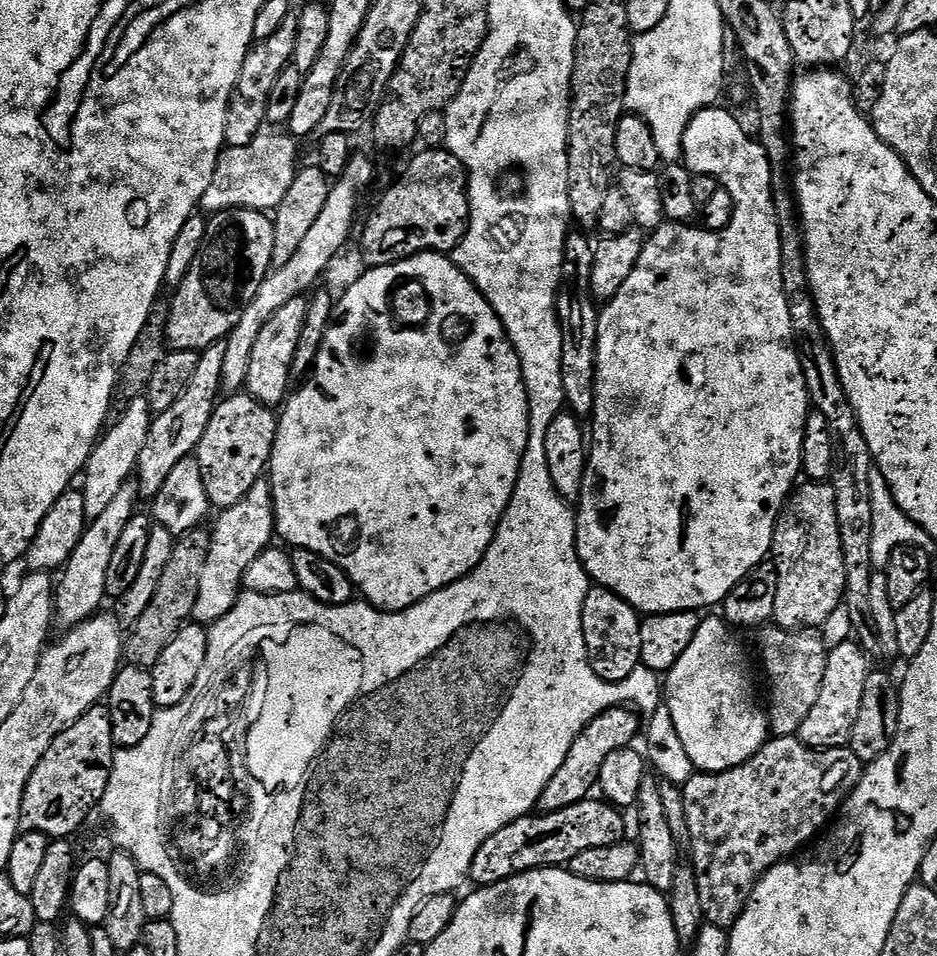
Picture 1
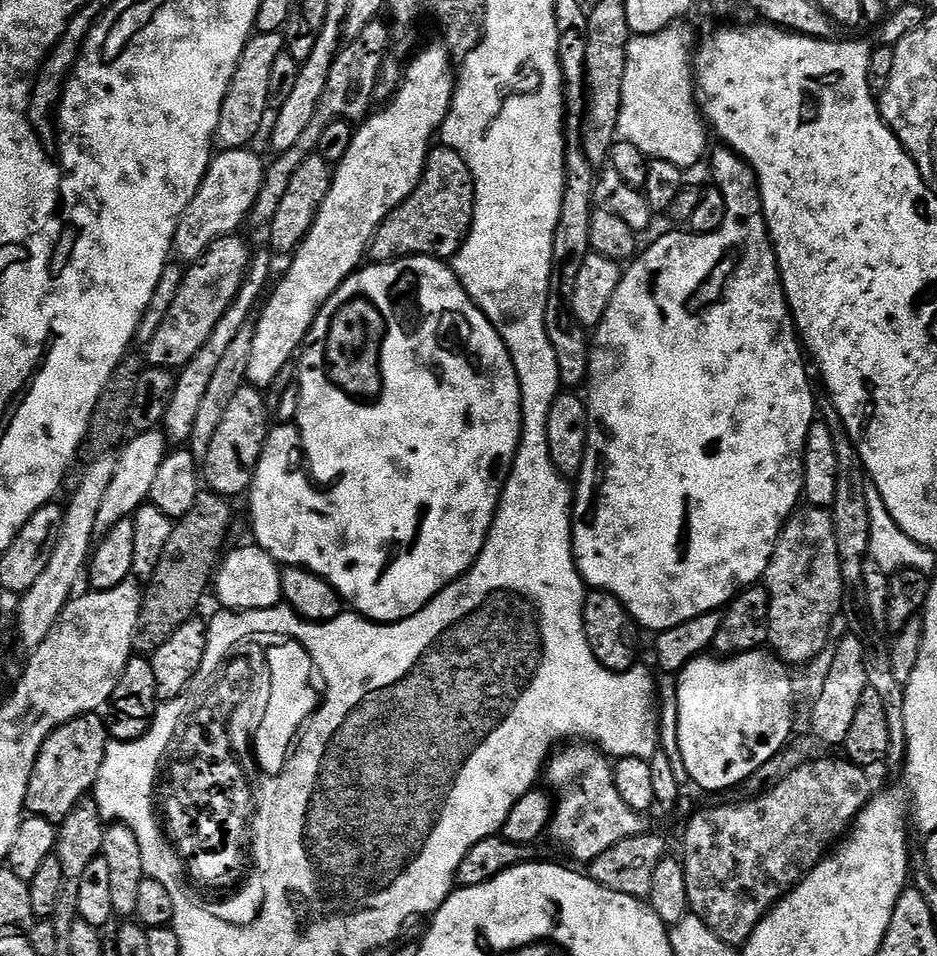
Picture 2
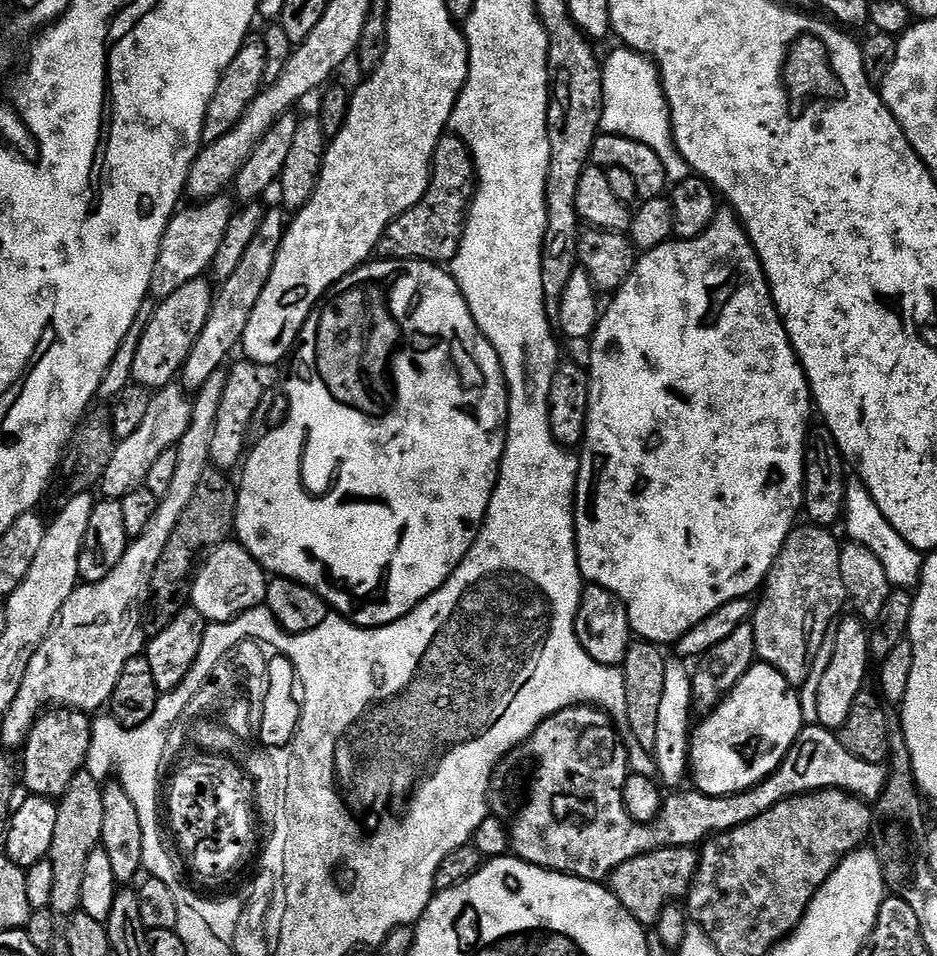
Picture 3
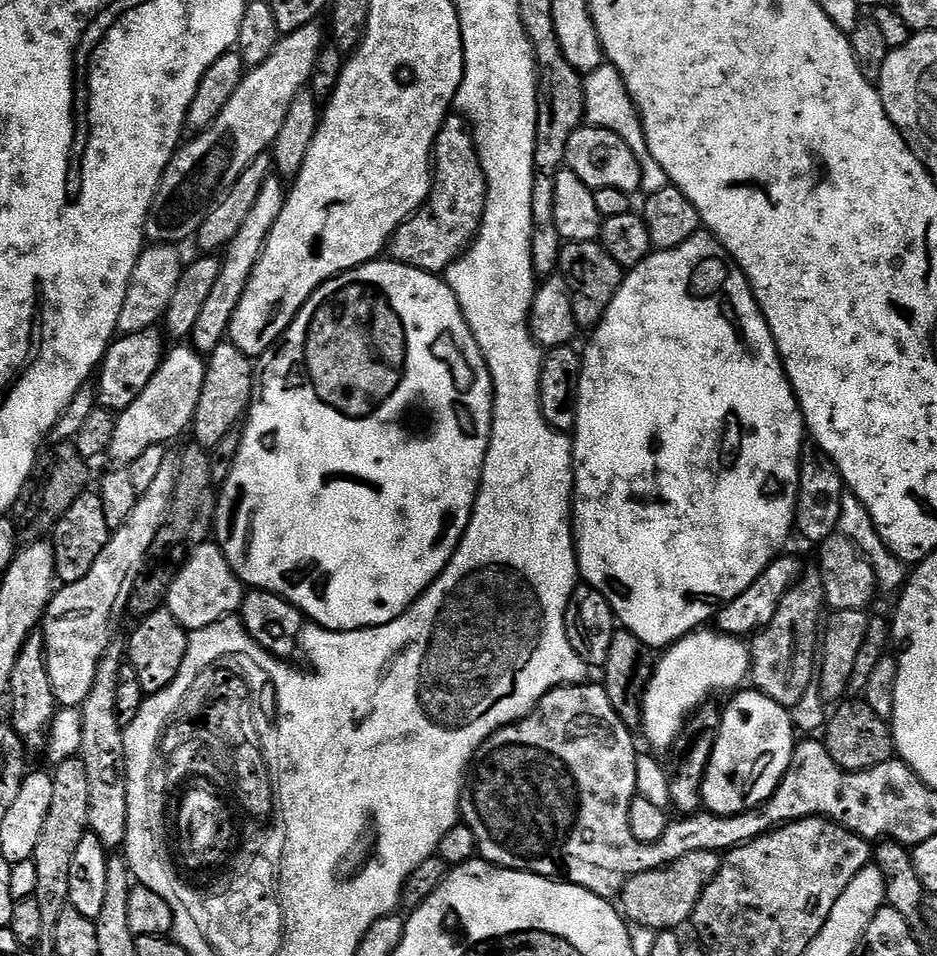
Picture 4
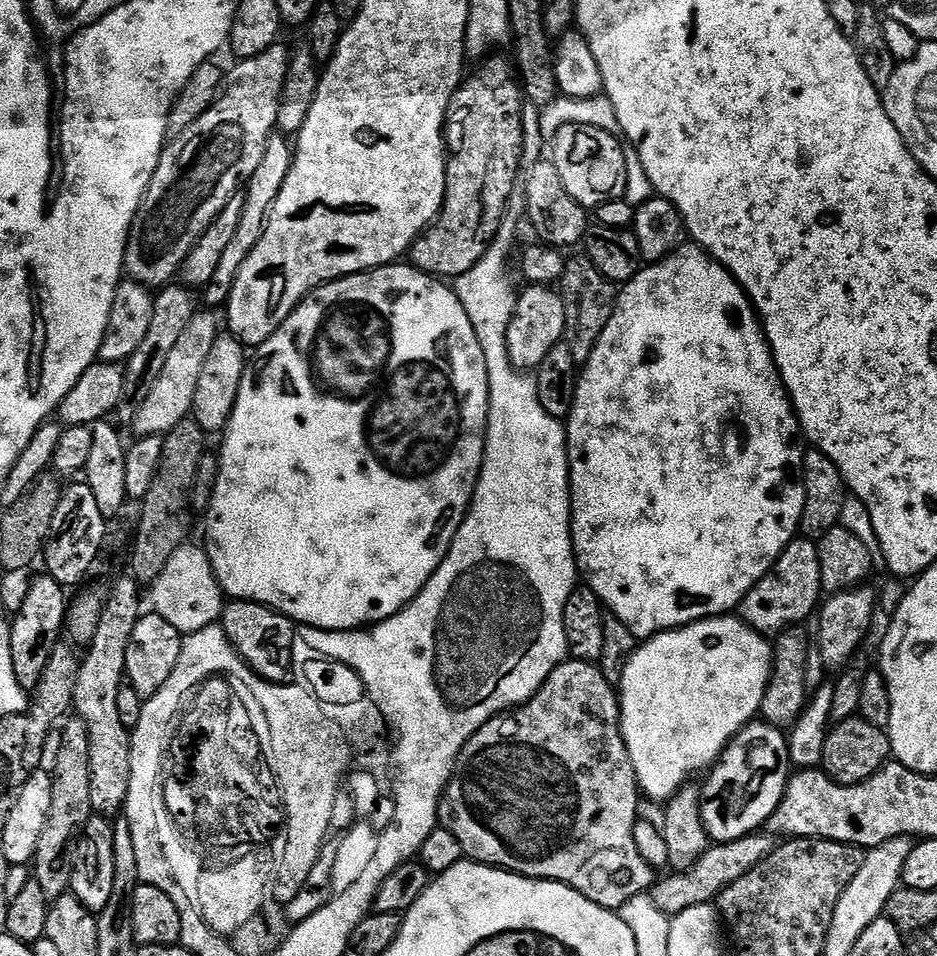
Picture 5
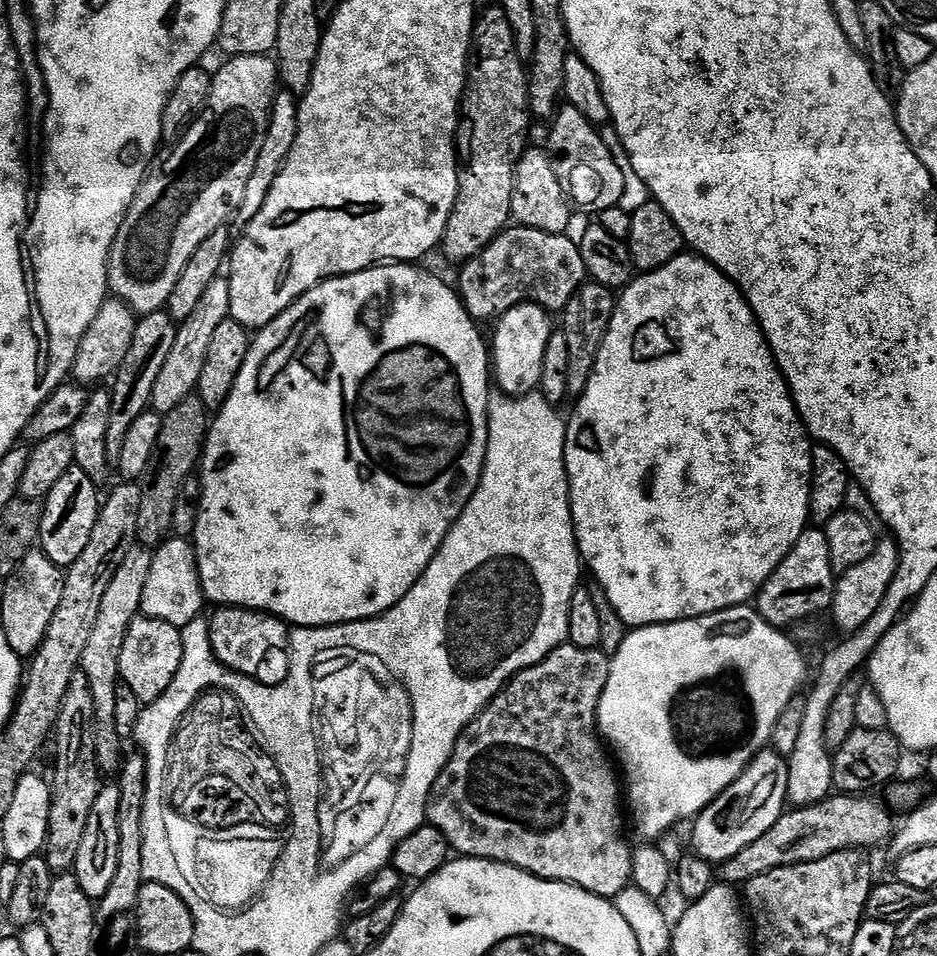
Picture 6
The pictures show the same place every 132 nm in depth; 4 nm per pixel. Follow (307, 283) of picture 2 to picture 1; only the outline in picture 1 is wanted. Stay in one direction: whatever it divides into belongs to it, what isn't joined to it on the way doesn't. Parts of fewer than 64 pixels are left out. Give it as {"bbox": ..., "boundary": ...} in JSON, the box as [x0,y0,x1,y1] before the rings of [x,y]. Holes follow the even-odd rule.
{"bbox":[246,298,309,406],"boundary":[[[304,298],[286,302],[286,306],[282,306],[282,310],[278,310],[278,314],[270,318],[270,322],[266,322],[262,334],[258,334],[258,342],[254,342],[254,354],[250,354],[250,374],[246,392],[259,404],[280,406],[289,397],[290,389],[294,384],[291,363],[295,360],[295,351],[298,350],[303,323],[307,320],[308,306],[309,301]]]}

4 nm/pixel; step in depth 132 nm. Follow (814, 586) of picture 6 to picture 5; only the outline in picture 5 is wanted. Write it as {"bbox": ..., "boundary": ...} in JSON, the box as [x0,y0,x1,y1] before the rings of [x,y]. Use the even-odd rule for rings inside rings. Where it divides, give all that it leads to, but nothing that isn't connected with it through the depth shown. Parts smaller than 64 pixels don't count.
{"bbox":[738,538,822,634],"boundary":[[[797,538],[786,546],[786,550],[776,560],[771,572],[757,582],[745,595],[744,600],[738,609],[739,619],[748,624],[756,632],[761,634],[779,634],[793,626],[800,626],[800,623],[808,615],[815,613],[822,603],[822,566],[818,562],[818,547],[813,541],[807,538]]]}

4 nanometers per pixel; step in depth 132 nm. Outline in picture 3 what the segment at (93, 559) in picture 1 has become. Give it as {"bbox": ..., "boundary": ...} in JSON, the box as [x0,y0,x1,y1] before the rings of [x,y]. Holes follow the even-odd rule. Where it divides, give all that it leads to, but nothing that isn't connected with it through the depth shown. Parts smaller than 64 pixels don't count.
{"bbox":[102,383,193,500],"boundary":[[[179,383],[167,384],[153,395],[150,408],[142,424],[125,440],[117,443],[114,454],[110,458],[110,466],[106,466],[106,474],[102,481],[103,495],[110,500],[123,500],[135,488],[141,487],[150,474],[150,466],[158,459],[158,454],[175,448],[180,443],[182,434],[190,426],[193,397]]]}

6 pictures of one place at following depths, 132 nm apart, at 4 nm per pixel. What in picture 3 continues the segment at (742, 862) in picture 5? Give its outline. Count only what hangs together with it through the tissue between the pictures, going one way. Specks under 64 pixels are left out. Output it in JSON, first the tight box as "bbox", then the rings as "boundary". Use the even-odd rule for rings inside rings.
{"bbox":[610,847,700,926],"boundary":[[[695,847],[663,848],[650,854],[638,854],[630,862],[622,862],[610,877],[610,887],[618,902],[630,910],[638,923],[654,926],[667,904],[683,901],[692,887],[692,880],[700,869],[700,857]]]}

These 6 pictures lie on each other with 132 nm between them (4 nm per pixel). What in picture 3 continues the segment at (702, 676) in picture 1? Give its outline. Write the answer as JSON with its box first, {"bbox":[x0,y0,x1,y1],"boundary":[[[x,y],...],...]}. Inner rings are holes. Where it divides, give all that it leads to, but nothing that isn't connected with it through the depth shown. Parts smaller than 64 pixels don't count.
{"bbox":[690,662,806,796],"boundary":[[[757,662],[752,665],[750,670],[746,670],[746,674],[738,682],[738,686],[734,686],[732,693],[719,704],[710,715],[703,717],[691,729],[691,763],[690,763],[690,776],[693,780],[696,779],[694,784],[695,791],[704,792],[707,796],[729,796],[735,792],[746,792],[755,784],[761,784],[763,780],[774,770],[778,770],[778,766],[786,758],[786,754],[790,750],[790,746],[798,738],[801,728],[805,727],[806,720],[804,720],[804,708],[800,705],[800,700],[796,697],[797,689],[791,684],[788,679],[778,670],[774,670],[774,666],[763,662]]]}

